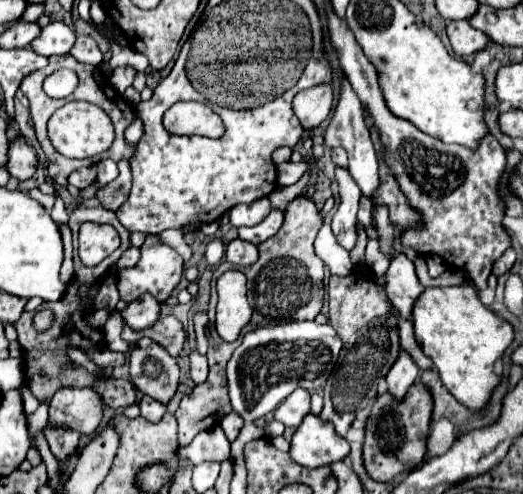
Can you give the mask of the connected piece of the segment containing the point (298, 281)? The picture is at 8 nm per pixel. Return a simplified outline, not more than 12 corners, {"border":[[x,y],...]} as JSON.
{"border":[[310,198],[242,270],[250,328],[314,320],[324,304],[324,224]]}

